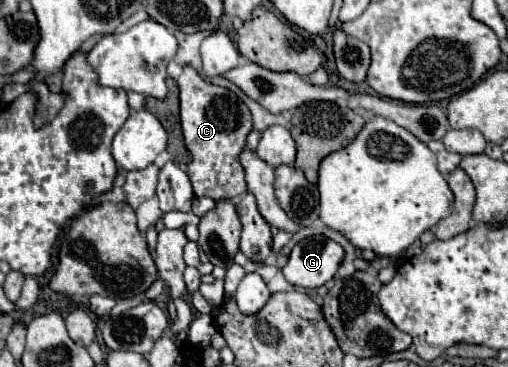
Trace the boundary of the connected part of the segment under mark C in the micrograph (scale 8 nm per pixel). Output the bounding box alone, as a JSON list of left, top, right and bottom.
[177,65,253,201]

